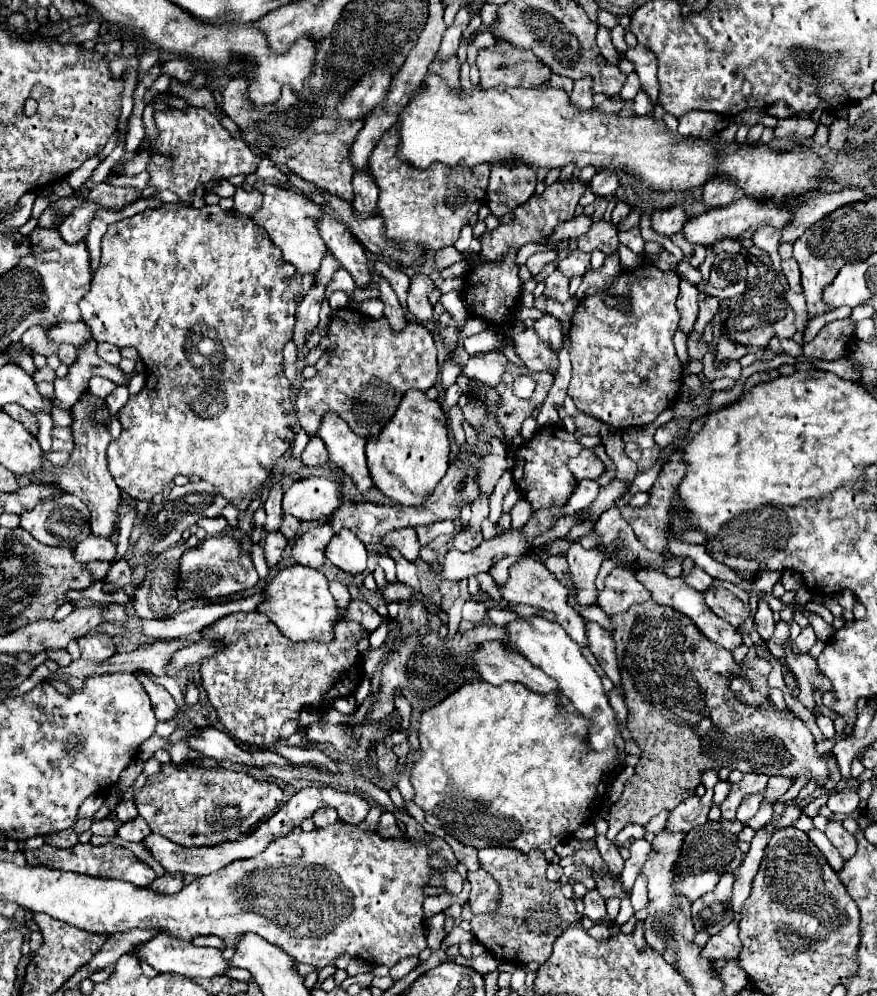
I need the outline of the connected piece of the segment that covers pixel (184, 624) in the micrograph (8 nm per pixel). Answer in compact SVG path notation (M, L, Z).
M264 592L252 594L242 600L234 602L220 602L220 604L202 604L194 606L188 612L178 612L176 618L168 620L142 620L142 632L154 640L180 640L192 632L200 632L208 624L216 620L236 614L236 612L254 612L266 600Z

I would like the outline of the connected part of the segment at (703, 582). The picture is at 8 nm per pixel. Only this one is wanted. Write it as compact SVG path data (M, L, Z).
M694 566L688 576L682 574L682 578L684 578L684 582L686 582L690 588L700 590L700 592L704 592L706 588L710 588L710 584L712 584L712 580L714 580L714 578L712 578L710 574L706 574L700 566Z

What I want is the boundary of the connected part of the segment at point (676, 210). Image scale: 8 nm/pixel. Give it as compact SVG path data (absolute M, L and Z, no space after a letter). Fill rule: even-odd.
M678 204L664 208L664 210L656 210L652 214L652 228L660 236L672 236L680 232L684 222L686 222L686 214L684 214L684 208Z

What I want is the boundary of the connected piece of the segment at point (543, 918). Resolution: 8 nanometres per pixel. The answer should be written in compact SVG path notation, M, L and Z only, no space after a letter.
M490 846L478 852L480 866L486 870L500 886L502 904L492 914L478 914L470 920L472 932L484 948L496 956L498 960L528 964L538 962L544 964L552 954L552 944L560 936L562 928L580 920L576 914L576 906L572 900L564 898L560 892L560 882L550 882L546 878L548 862L542 852L520 854L516 848L506 846Z

